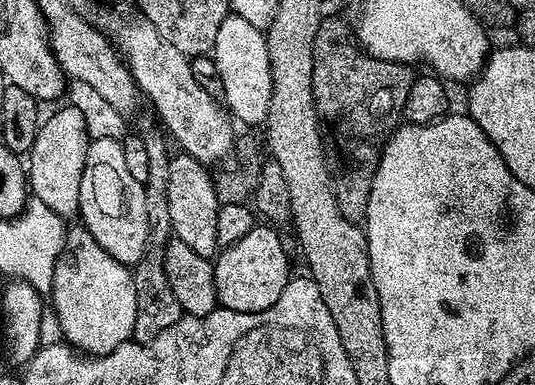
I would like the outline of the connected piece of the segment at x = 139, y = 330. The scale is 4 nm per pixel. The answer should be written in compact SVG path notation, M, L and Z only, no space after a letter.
M152 177L143 184L143 188L145 189L145 213L149 213L149 237L147 251L133 267L137 289L137 321L133 321L131 339L136 343L153 341L157 333L165 333L169 325L173 325L184 316L181 305L177 305L177 297L169 285L169 277L165 277L163 264L163 249L173 238L169 221L169 193L166 178Z

